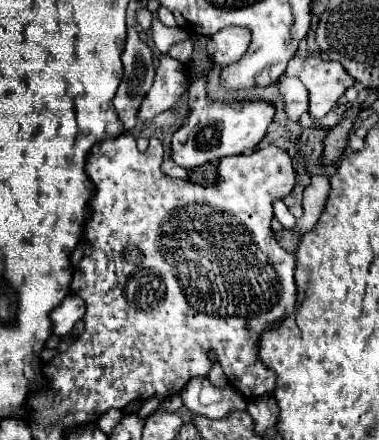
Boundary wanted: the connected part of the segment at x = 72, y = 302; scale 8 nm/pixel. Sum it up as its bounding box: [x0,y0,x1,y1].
[52,295,86,335]

